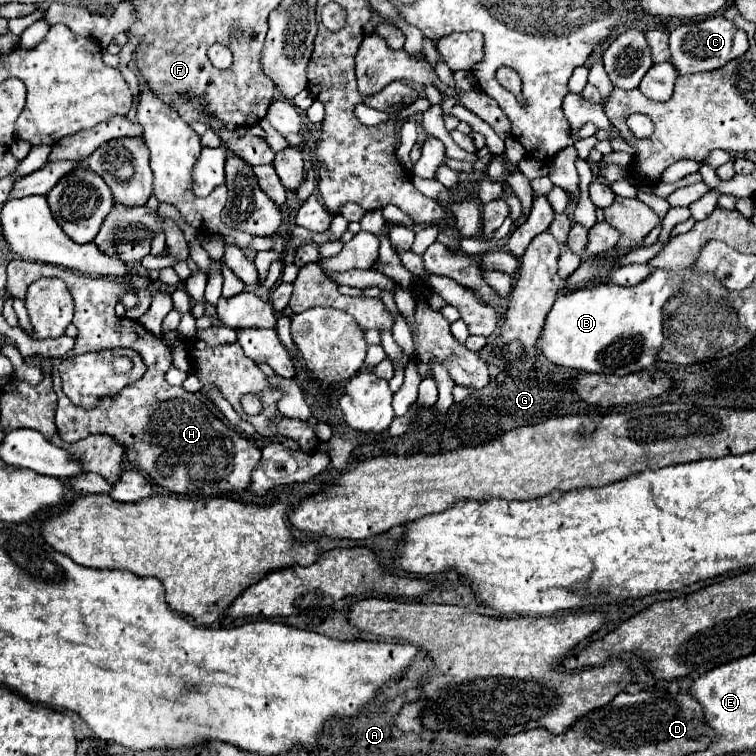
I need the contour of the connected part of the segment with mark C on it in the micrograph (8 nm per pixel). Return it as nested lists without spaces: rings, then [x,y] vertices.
[[[709,17],[697,25],[681,25],[669,33],[671,63],[679,75],[719,69],[727,61],[743,55],[747,47],[749,47],[747,35],[725,17]]]

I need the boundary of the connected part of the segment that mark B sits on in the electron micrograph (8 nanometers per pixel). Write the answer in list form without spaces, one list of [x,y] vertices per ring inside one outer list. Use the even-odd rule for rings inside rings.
[[[657,269],[633,287],[615,283],[577,289],[557,297],[543,333],[541,353],[555,365],[587,373],[629,375],[649,369],[663,345],[663,307],[679,293],[685,277]]]

